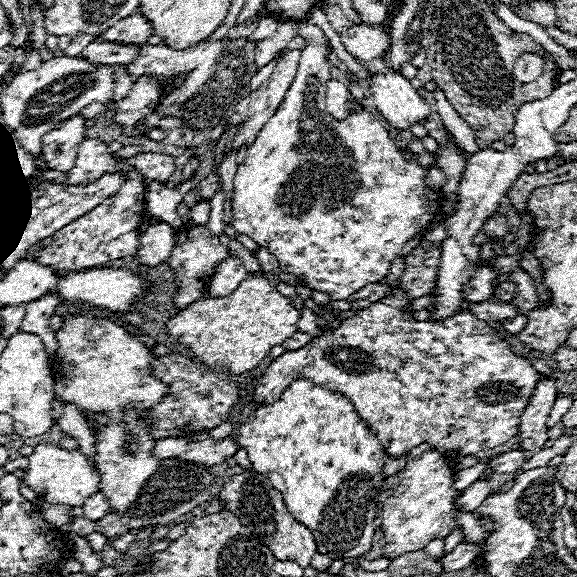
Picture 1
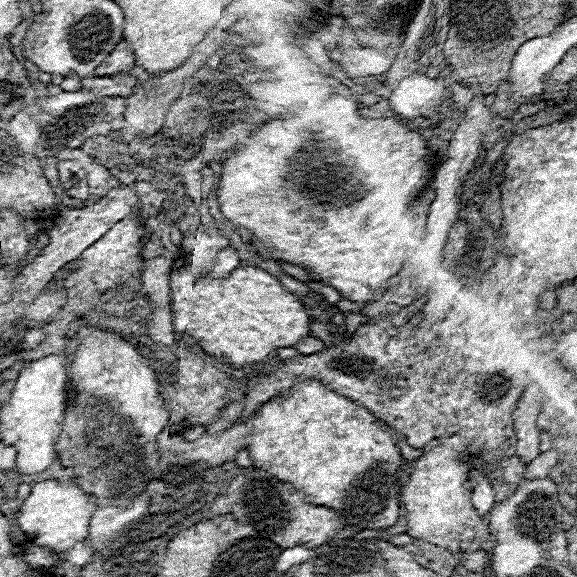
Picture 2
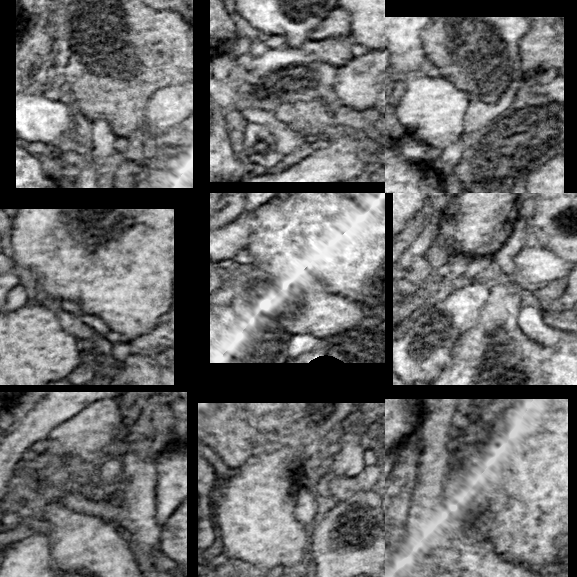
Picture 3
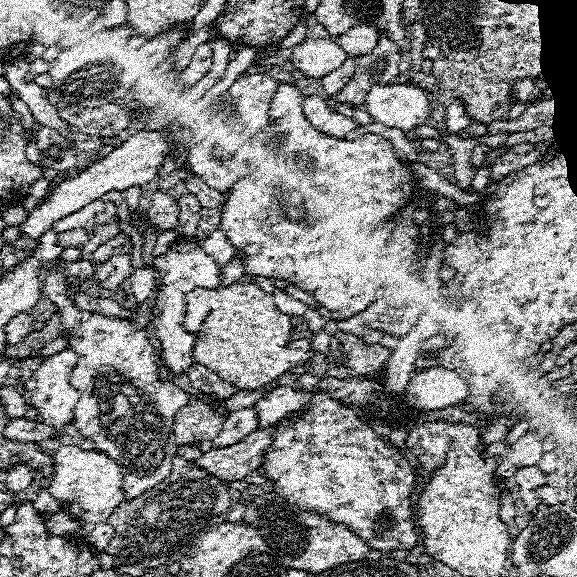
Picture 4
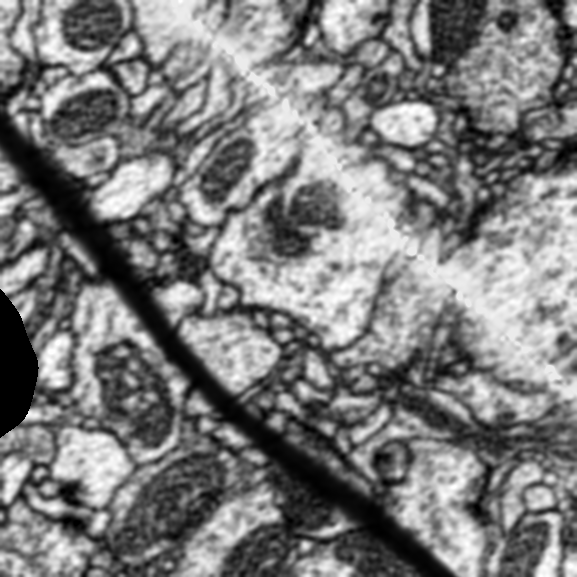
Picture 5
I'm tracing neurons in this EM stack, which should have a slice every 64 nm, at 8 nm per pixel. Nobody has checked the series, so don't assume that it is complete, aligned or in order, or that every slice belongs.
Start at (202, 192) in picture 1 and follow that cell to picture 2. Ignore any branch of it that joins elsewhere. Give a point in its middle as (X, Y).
(190, 224)

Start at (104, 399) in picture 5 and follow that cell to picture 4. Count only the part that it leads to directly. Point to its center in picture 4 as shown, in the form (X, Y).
(137, 431)

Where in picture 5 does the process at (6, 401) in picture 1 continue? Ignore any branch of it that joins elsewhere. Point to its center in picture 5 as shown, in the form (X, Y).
(52, 364)

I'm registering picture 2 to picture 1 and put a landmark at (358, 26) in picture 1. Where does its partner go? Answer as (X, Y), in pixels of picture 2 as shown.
(374, 46)

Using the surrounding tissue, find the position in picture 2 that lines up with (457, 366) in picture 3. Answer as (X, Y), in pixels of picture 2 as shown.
(259, 151)

